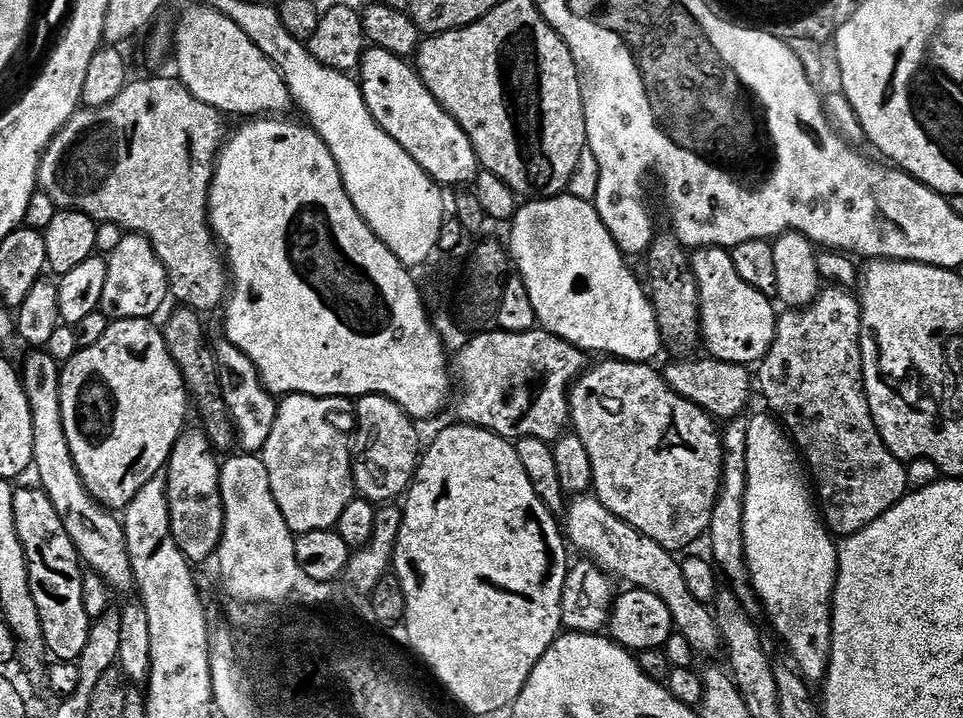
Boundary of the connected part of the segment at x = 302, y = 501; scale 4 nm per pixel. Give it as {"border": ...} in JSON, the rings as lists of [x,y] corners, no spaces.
{"border":[[[289,394],[279,401],[273,432],[266,438],[262,459],[270,474],[274,498],[294,534],[335,529],[342,512],[354,499],[354,452],[350,440],[343,436],[328,419],[333,401],[319,396]]]}

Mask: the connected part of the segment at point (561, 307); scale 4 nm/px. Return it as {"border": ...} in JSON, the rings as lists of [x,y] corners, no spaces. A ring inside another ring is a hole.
{"border":[[[561,194],[547,198],[529,199],[517,207],[515,216],[513,216],[510,221],[510,227],[512,227],[510,260],[519,275],[520,281],[526,286],[526,294],[530,294],[530,303],[534,306],[534,314],[536,315],[539,327],[543,329],[543,331],[554,334],[560,340],[570,342],[575,348],[582,349],[586,354],[605,352],[603,354],[605,357],[627,360],[630,364],[646,364],[655,361],[655,356],[660,352],[660,344],[662,345],[662,333],[660,323],[656,317],[656,311],[654,310],[645,285],[643,283],[640,285],[639,282],[636,281],[635,274],[628,269],[627,262],[629,263],[629,261],[626,259],[625,253],[621,252],[620,247],[614,242],[610,230],[606,230],[606,226],[602,222],[600,215],[596,213],[595,203],[593,203],[591,199],[583,200],[580,196],[568,195],[569,194]]]}

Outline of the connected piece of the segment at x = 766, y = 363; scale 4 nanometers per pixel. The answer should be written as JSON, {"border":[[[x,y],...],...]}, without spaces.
{"border":[[[828,286],[806,307],[779,313],[776,337],[758,365],[758,392],[764,395],[770,406],[768,408],[786,429],[814,481],[823,523],[840,538],[847,538],[870,526],[870,522],[886,514],[886,510],[890,510],[910,491],[905,461],[888,449],[871,417],[864,392],[859,338],[859,299],[851,291]]]}

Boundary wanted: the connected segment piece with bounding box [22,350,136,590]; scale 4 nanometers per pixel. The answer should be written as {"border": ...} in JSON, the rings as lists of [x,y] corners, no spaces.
{"border":[[[34,350],[22,368],[24,389],[34,414],[35,424],[35,467],[40,474],[39,483],[54,502],[55,509],[63,518],[71,540],[85,565],[105,580],[113,589],[128,590],[135,587],[132,560],[129,557],[123,521],[99,500],[93,498],[81,478],[69,439],[66,438],[60,400],[60,380],[62,372],[59,361],[47,351]]]}

